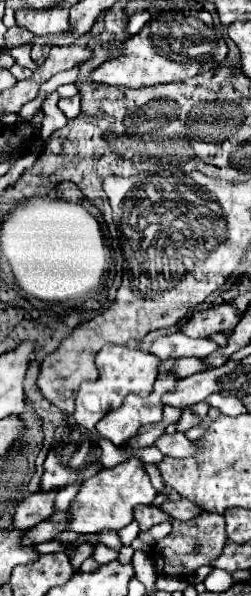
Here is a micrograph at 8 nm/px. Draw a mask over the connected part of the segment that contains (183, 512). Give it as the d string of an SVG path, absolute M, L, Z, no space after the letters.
M180 499L180 501L166 501L164 505L160 505L162 511L166 511L170 517L174 519L180 519L180 521L186 521L186 519L194 519L198 513L200 513L200 507L190 501L190 499Z

